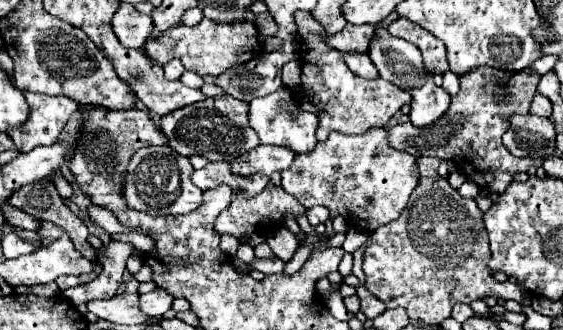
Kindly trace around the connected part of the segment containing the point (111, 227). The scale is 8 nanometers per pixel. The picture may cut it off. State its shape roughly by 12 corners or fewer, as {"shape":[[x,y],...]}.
{"shape":[[91,206],[89,218],[109,234],[131,232],[111,210]]}

